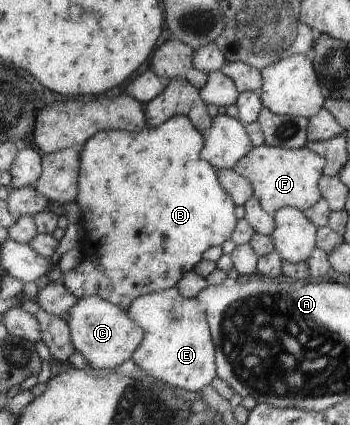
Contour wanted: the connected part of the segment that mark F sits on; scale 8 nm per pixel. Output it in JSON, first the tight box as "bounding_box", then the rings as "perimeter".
{"bounding_box":[232,143,327,216],"perimeter":[[[266,143],[253,147],[250,153],[240,158],[232,168],[238,175],[250,180],[253,196],[260,202],[262,209],[271,216],[280,208],[292,206],[303,212],[315,205],[322,197],[319,179],[324,176],[327,160],[324,156],[306,146],[288,149]]]}

